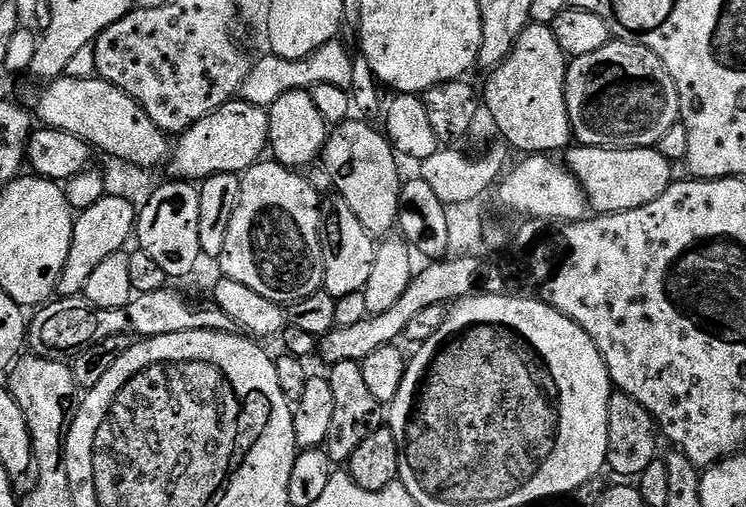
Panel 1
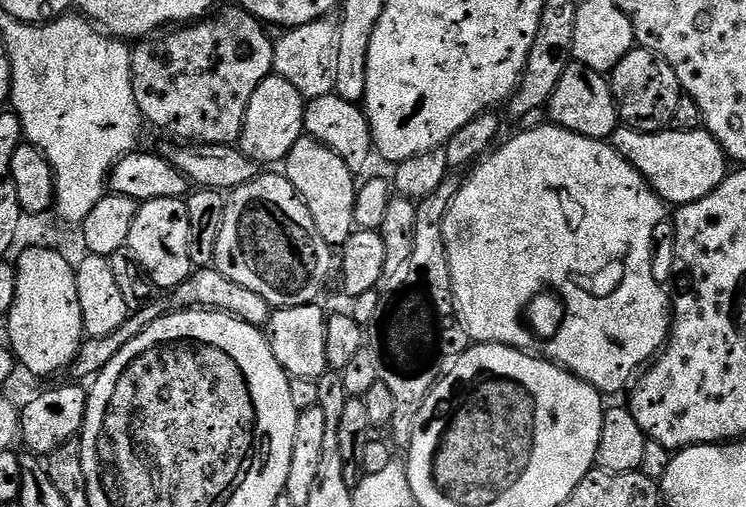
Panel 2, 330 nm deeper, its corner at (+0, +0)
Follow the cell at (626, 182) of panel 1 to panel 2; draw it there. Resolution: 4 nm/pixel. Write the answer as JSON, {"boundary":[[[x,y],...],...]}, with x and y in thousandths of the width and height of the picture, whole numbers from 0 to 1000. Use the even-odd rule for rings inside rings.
{"boundary":[[[827,250],[818,282],[861,351],[873,367],[891,404],[929,402],[952,383],[979,337],[979,318],[971,306],[971,290],[948,256],[914,260],[886,256],[858,260],[854,252]]]}

